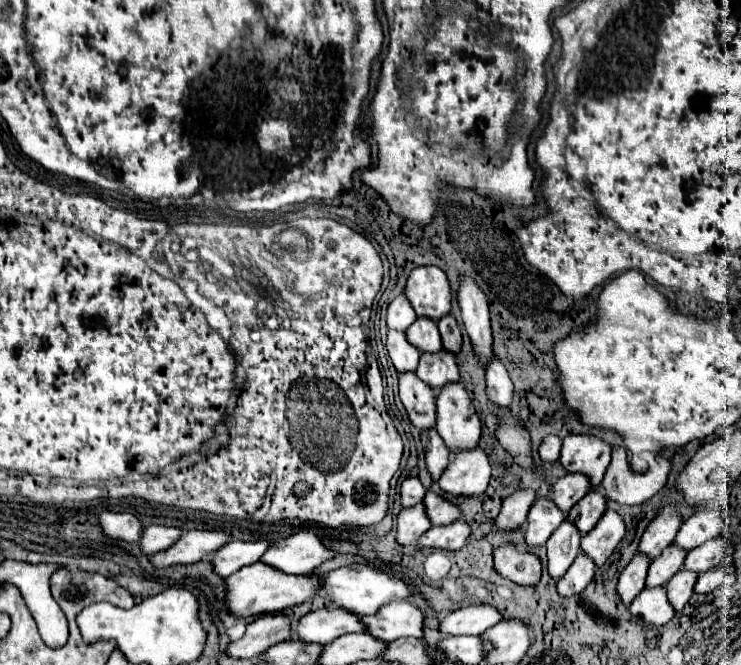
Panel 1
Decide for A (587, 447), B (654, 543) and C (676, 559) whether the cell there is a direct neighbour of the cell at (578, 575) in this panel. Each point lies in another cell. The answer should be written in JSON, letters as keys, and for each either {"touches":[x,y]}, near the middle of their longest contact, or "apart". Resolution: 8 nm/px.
{"A":"apart","B":"apart","C":"apart"}

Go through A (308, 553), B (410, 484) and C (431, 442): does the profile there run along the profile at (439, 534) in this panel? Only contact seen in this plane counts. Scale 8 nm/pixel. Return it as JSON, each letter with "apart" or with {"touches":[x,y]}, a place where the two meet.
{"A":"apart","B":"apart","C":"apart"}

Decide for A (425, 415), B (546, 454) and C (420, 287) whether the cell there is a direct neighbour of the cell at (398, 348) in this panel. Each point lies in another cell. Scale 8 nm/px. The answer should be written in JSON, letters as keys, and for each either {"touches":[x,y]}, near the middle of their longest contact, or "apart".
{"A":{"touches":[406,372]},"B":"apart","C":"apart"}

